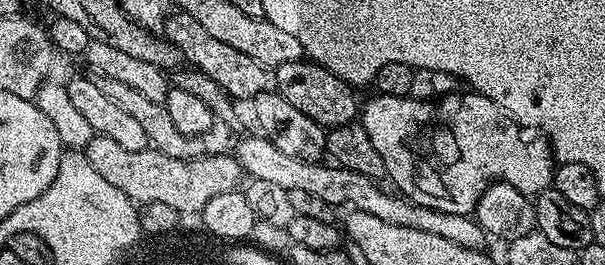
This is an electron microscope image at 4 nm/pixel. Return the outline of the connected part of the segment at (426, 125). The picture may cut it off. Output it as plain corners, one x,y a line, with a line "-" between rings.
454,90
436,102
414,100
410,95
380,94
373,94
366,104
364,101
359,122
367,130
367,138
371,138
375,150
379,150
379,158
383,158
385,176
397,183
396,191
406,197
413,192
413,184
417,184
417,188
425,188
433,196
449,196
453,204
445,204
445,208
453,208
451,214
468,216
476,213
479,198
494,182
515,186
515,190
530,198
550,187
554,183
555,157
548,143
544,139
524,140
522,125
491,102
491,98
472,90
464,91

